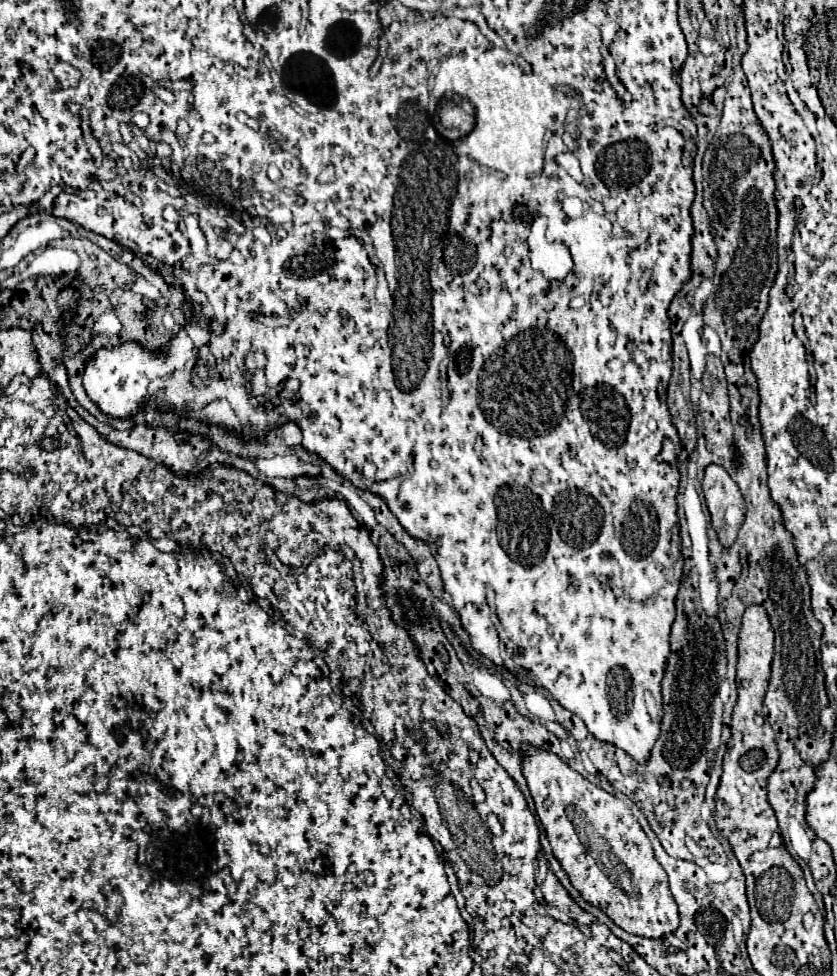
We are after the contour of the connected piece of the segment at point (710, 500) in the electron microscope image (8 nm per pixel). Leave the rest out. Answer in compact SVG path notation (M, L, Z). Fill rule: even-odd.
M708 465L702 479L702 491L712 527L718 535L720 545L726 549L738 537L744 519L744 499L740 495L740 489L722 467Z

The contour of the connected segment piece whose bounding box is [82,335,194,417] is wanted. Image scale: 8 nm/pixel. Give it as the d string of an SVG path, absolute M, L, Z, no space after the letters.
M176 335L164 353L166 357L156 357L154 353L146 351L140 347L140 343L124 343L120 347L112 349L100 349L94 359L86 365L84 371L84 389L88 397L110 417L130 417L138 411L138 407L146 399L146 391L150 381L162 379L162 377L172 377L166 381L174 381L174 385L182 383L184 379L190 377L190 367L192 367L192 349L194 343L184 339L184 335Z

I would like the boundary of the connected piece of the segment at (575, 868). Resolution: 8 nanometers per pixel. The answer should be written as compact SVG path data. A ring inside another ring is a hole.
M524 743L520 753L522 775L528 781L536 815L544 825L554 857L560 861L580 895L602 909L630 935L660 939L674 933L680 925L678 905L670 893L666 871L656 861L650 839L640 829L630 807L586 781L552 751ZM612 877L630 877L630 889L622 889Z

